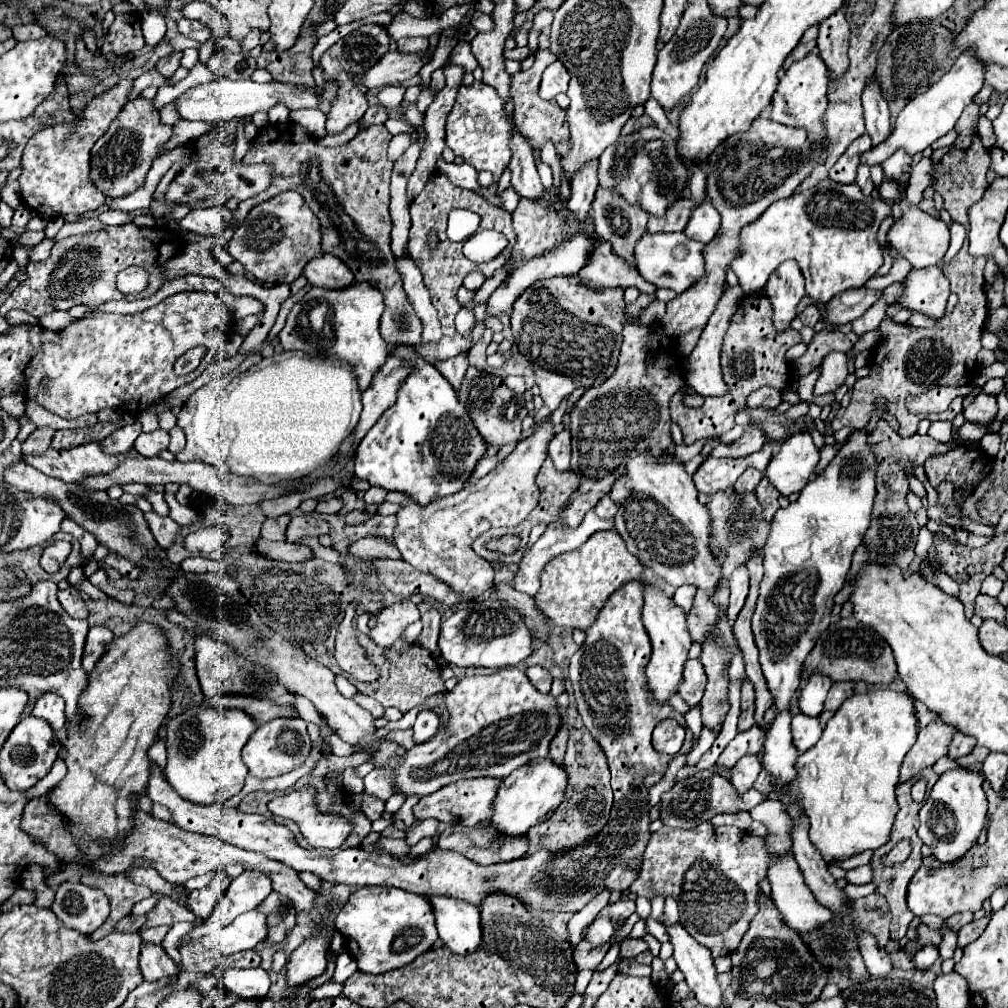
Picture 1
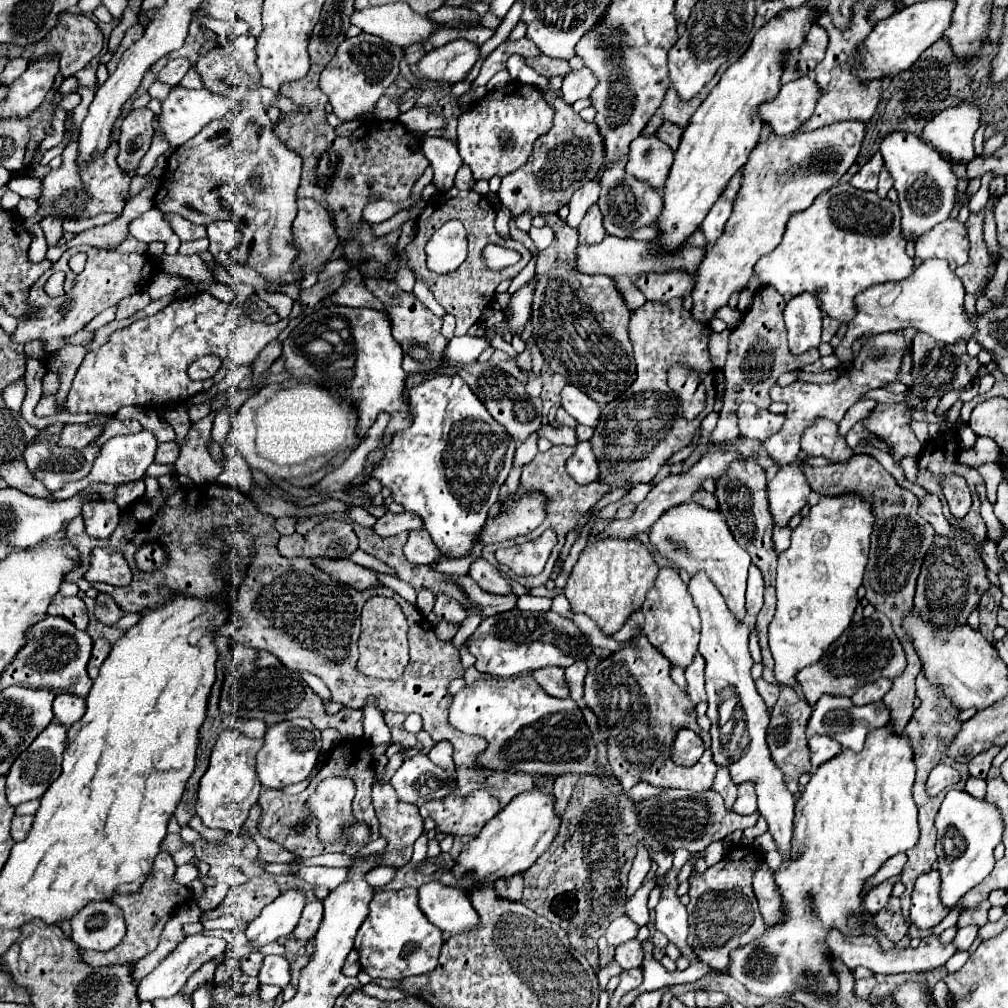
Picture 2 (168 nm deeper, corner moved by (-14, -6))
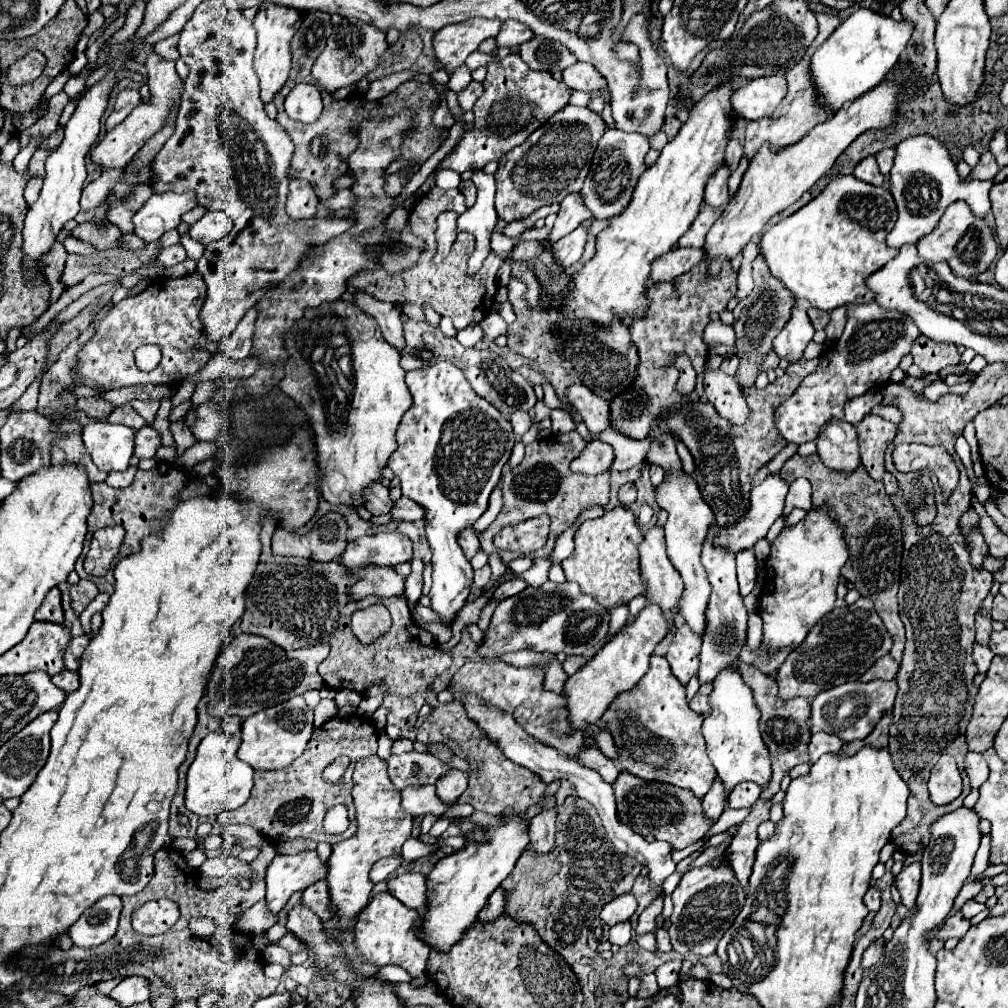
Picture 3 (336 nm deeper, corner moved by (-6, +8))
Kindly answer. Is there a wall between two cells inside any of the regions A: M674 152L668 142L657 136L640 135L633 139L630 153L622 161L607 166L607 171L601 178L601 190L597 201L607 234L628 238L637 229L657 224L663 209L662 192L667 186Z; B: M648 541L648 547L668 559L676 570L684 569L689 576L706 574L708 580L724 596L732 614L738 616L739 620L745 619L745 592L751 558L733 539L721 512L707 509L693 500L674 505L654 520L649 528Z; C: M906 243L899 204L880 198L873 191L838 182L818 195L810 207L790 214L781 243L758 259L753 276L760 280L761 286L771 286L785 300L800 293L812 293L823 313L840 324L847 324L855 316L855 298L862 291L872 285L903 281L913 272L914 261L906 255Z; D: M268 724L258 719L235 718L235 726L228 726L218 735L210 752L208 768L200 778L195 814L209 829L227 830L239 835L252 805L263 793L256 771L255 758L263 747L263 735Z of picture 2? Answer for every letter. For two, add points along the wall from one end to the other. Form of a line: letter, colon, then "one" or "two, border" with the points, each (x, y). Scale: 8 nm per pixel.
A: two, border (627, 156), (624, 170), (661, 193)
B: one
C: one
D: two, border (234, 727), (247, 736), (262, 738)

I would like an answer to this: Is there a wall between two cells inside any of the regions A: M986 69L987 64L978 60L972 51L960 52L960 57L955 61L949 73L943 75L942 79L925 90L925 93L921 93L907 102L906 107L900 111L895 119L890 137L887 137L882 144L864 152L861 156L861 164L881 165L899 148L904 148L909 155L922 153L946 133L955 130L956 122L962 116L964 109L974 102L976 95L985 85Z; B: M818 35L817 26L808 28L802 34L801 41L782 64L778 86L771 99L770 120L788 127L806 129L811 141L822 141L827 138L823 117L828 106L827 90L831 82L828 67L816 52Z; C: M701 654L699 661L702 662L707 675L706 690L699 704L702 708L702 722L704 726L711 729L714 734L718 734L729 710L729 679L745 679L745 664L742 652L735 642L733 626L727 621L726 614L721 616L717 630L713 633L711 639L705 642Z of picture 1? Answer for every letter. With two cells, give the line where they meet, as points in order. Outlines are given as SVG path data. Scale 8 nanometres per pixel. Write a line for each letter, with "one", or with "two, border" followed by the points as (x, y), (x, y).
A: one
B: two, border (815, 51), (811, 51), (781, 71)
C: two, border (738, 648), (729, 660), (726, 670), (726, 675), (729, 678)

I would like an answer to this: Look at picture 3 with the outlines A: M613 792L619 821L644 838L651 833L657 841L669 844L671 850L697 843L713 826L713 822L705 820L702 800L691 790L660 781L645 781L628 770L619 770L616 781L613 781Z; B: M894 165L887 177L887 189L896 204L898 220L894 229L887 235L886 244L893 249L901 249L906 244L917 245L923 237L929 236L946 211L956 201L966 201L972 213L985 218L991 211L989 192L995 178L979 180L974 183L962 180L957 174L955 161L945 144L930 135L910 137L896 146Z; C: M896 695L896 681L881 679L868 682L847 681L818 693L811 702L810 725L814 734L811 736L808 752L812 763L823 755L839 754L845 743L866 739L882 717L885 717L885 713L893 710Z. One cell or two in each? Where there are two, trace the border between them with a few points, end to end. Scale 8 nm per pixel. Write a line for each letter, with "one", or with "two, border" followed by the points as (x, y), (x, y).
A: one
B: one
C: two, border (814, 733), (823, 731), (837, 736), (845, 742)

